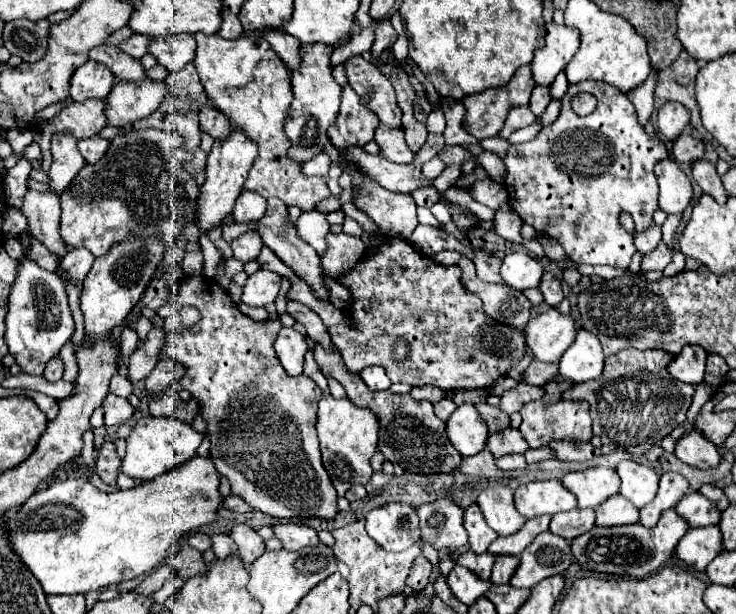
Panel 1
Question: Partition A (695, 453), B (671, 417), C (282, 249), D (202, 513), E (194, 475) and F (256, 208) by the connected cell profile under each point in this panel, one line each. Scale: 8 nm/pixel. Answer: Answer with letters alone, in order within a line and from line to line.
A
B
C
D E
F

